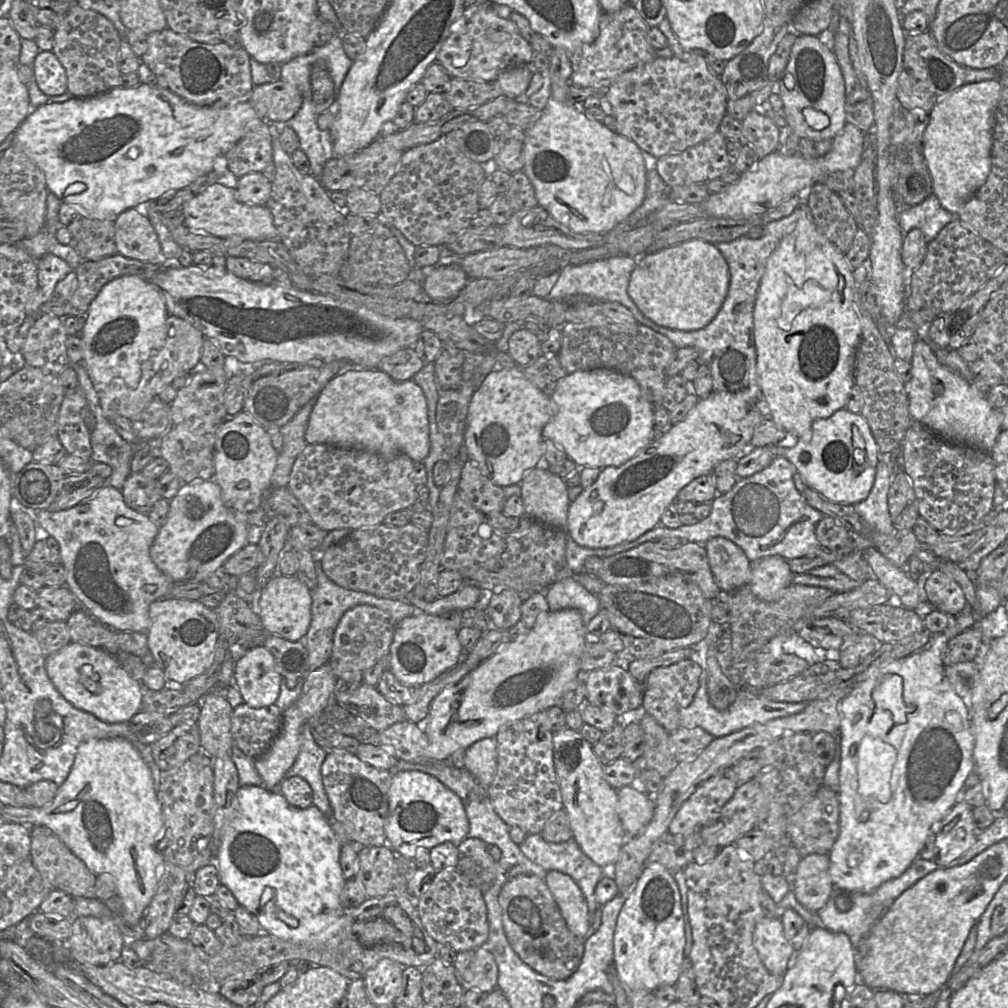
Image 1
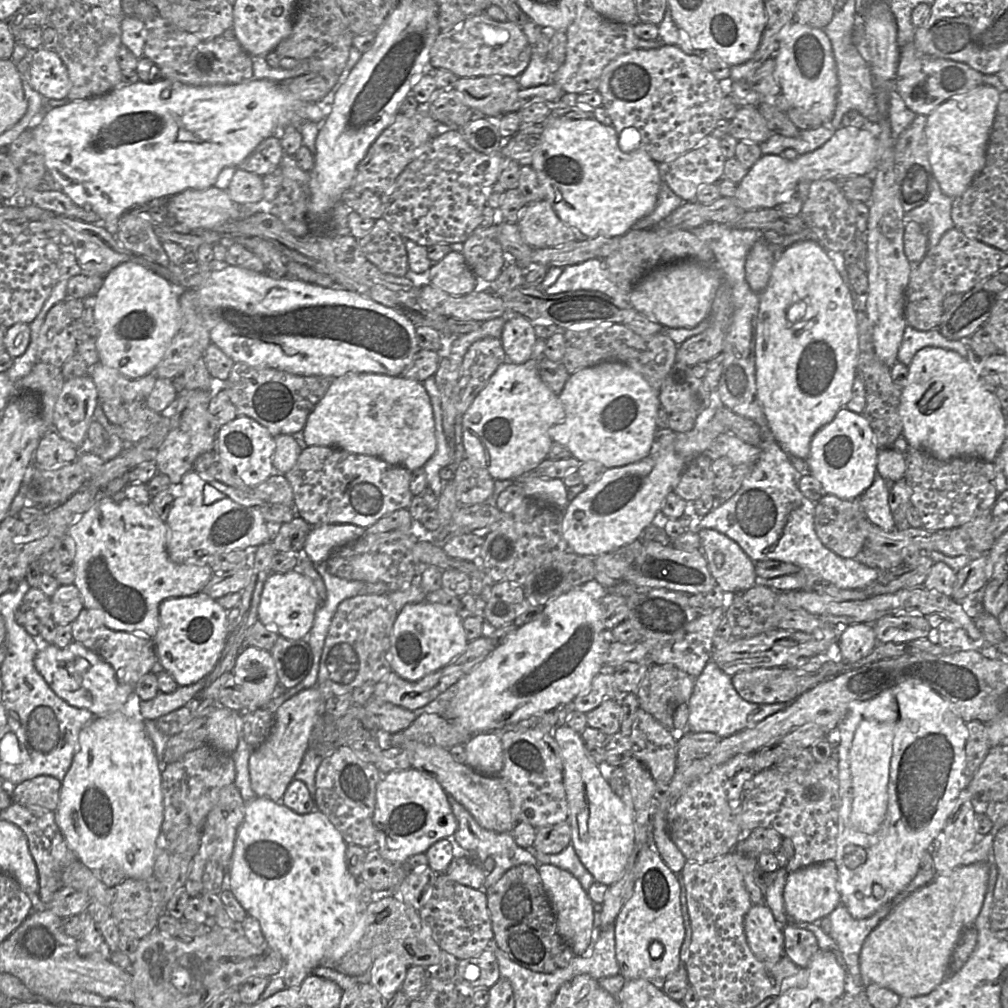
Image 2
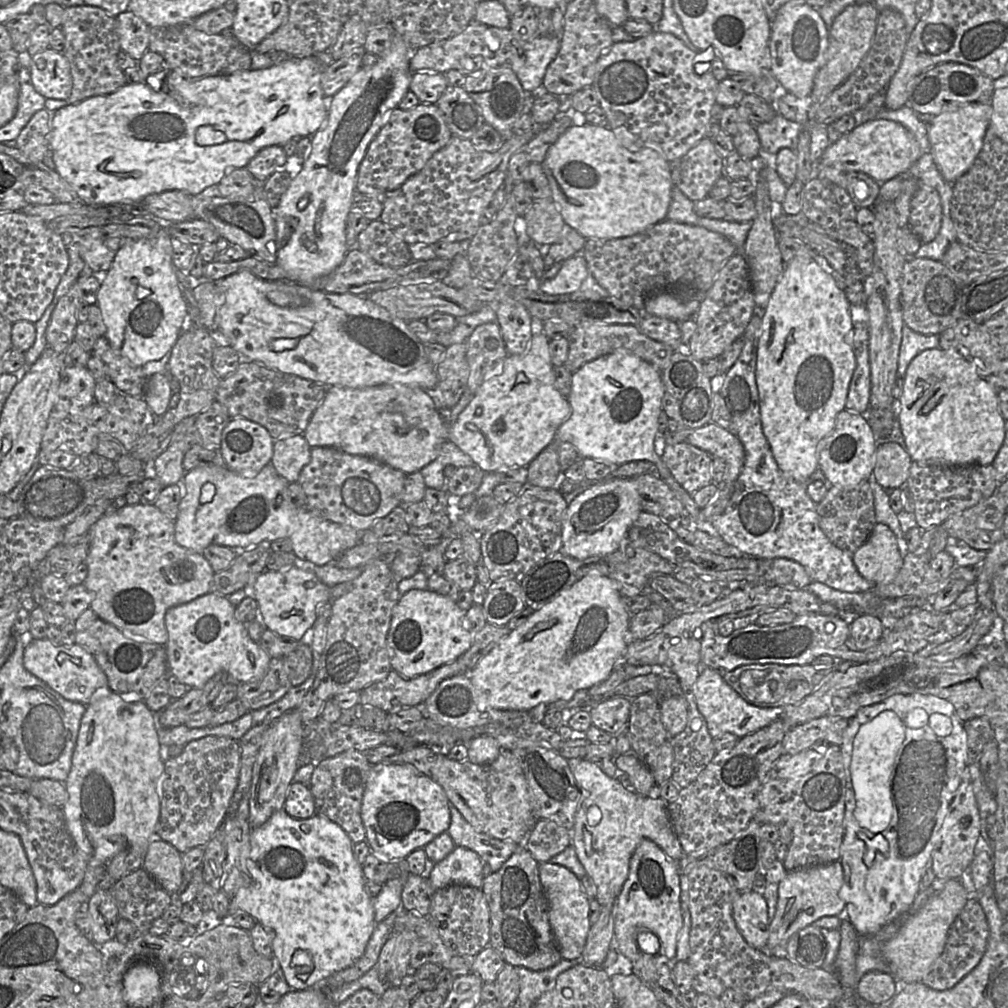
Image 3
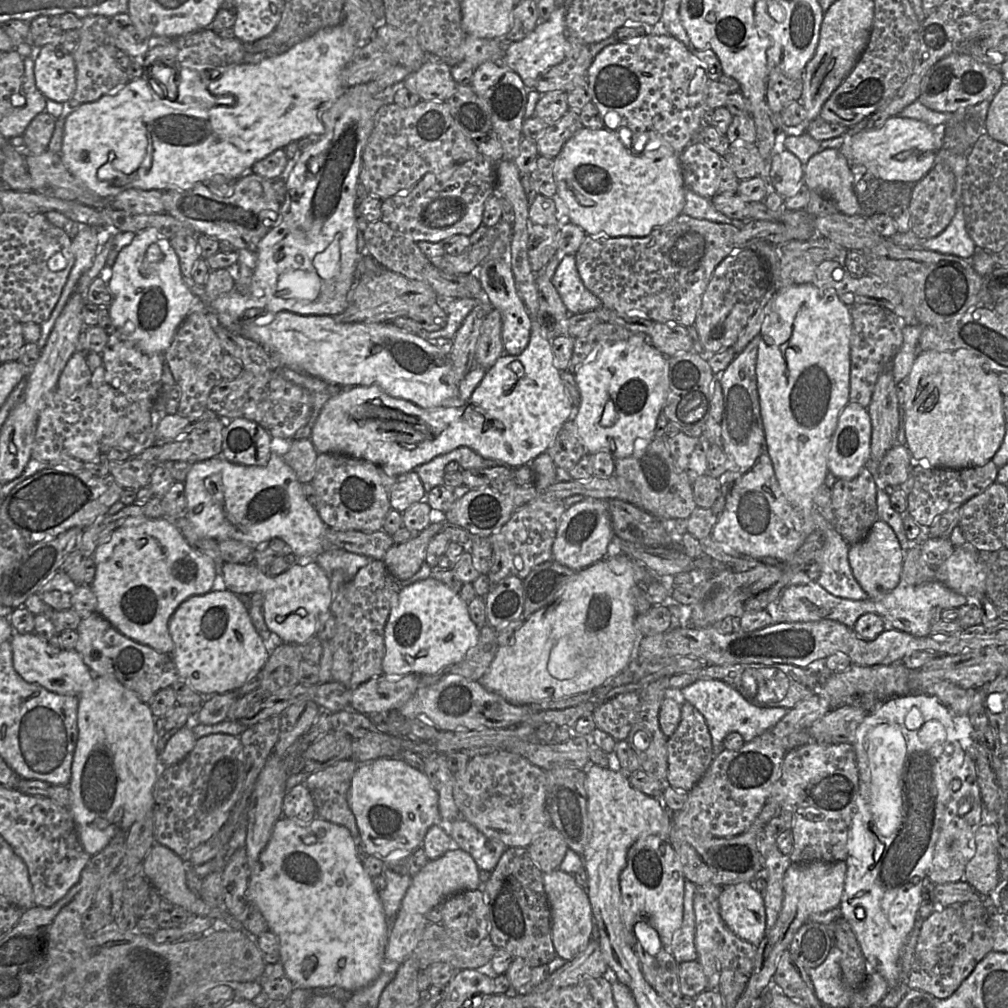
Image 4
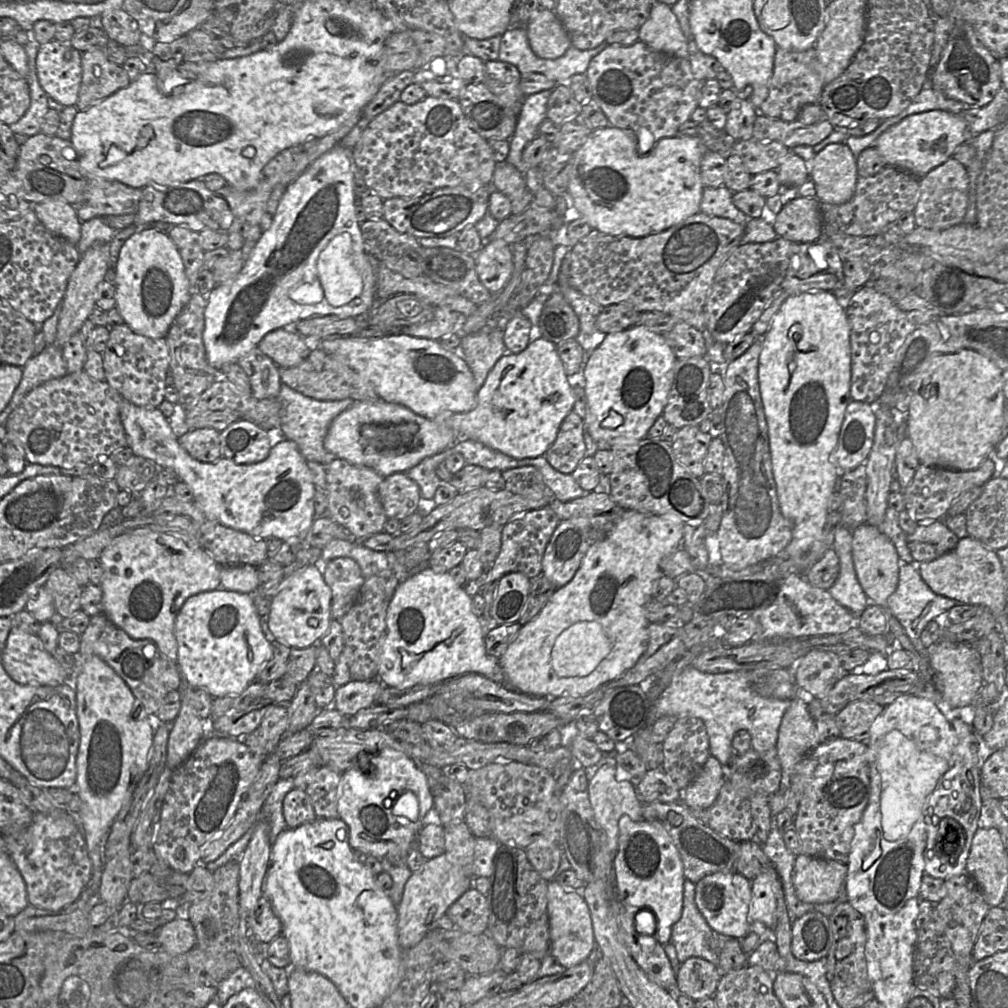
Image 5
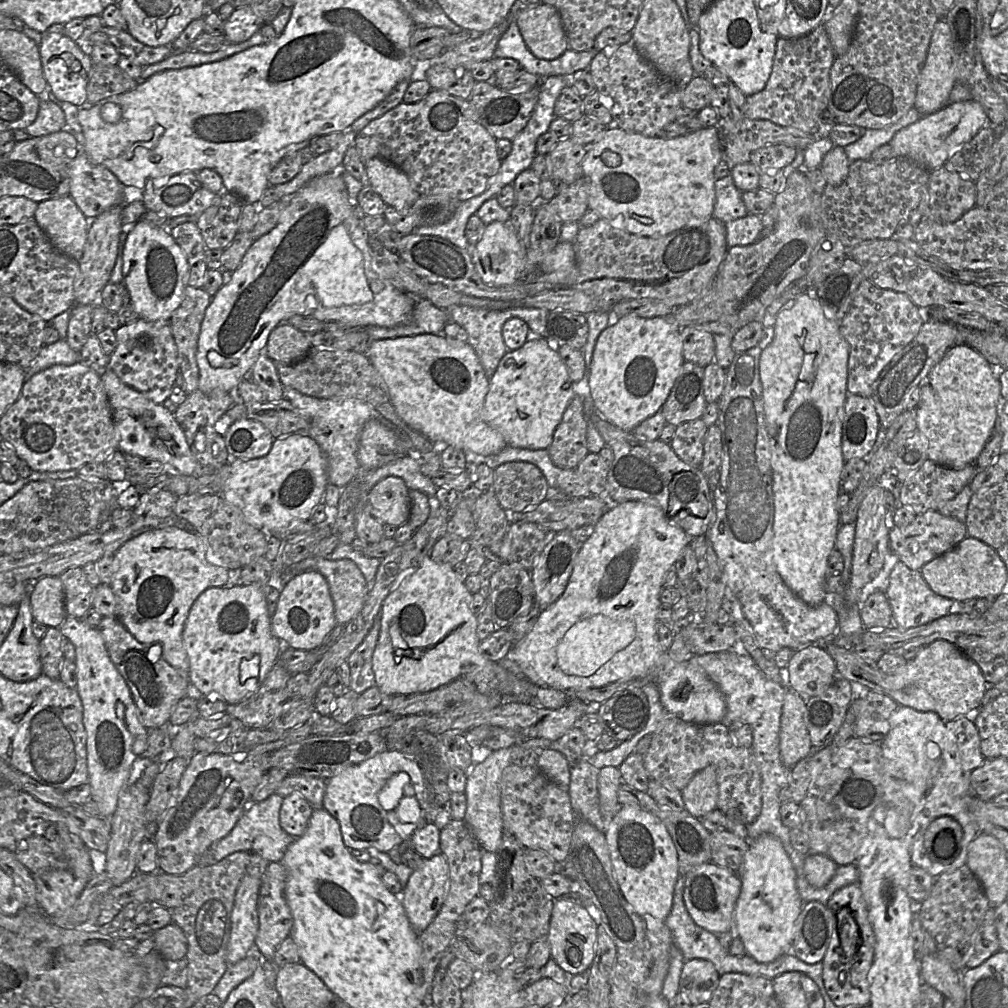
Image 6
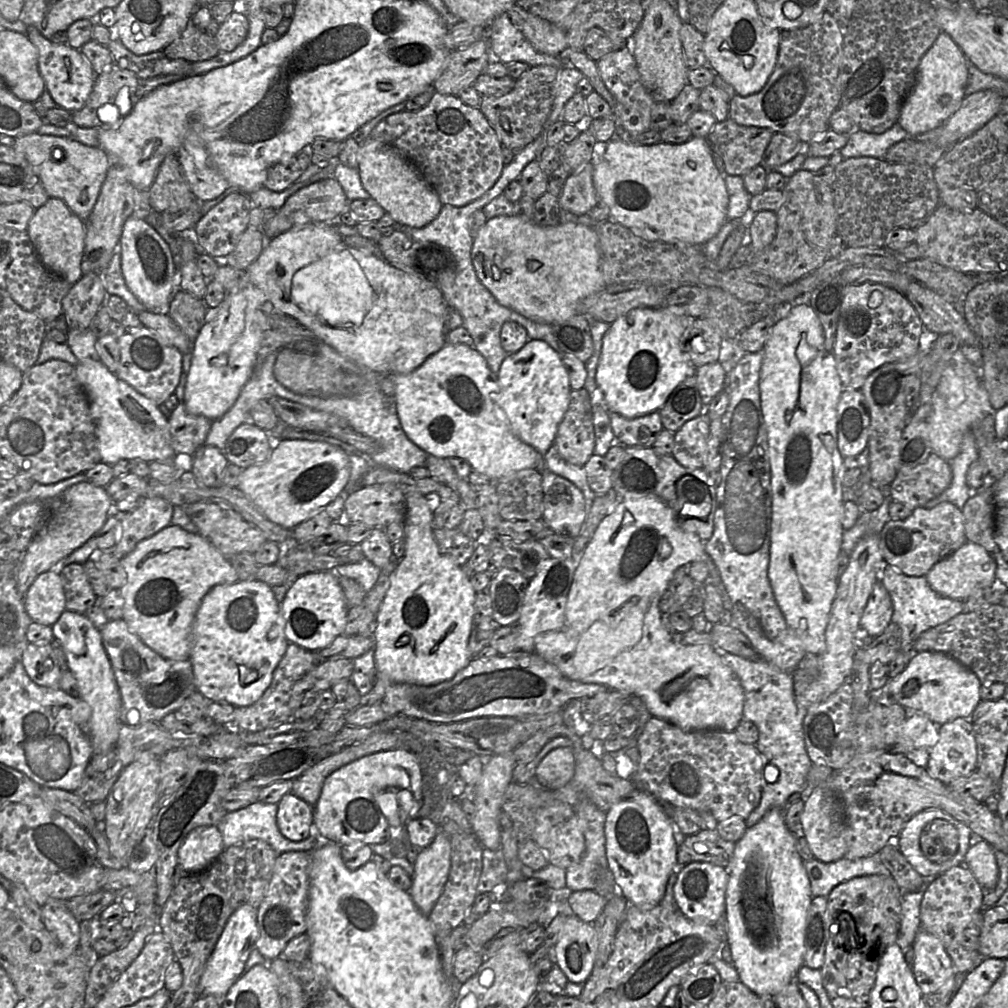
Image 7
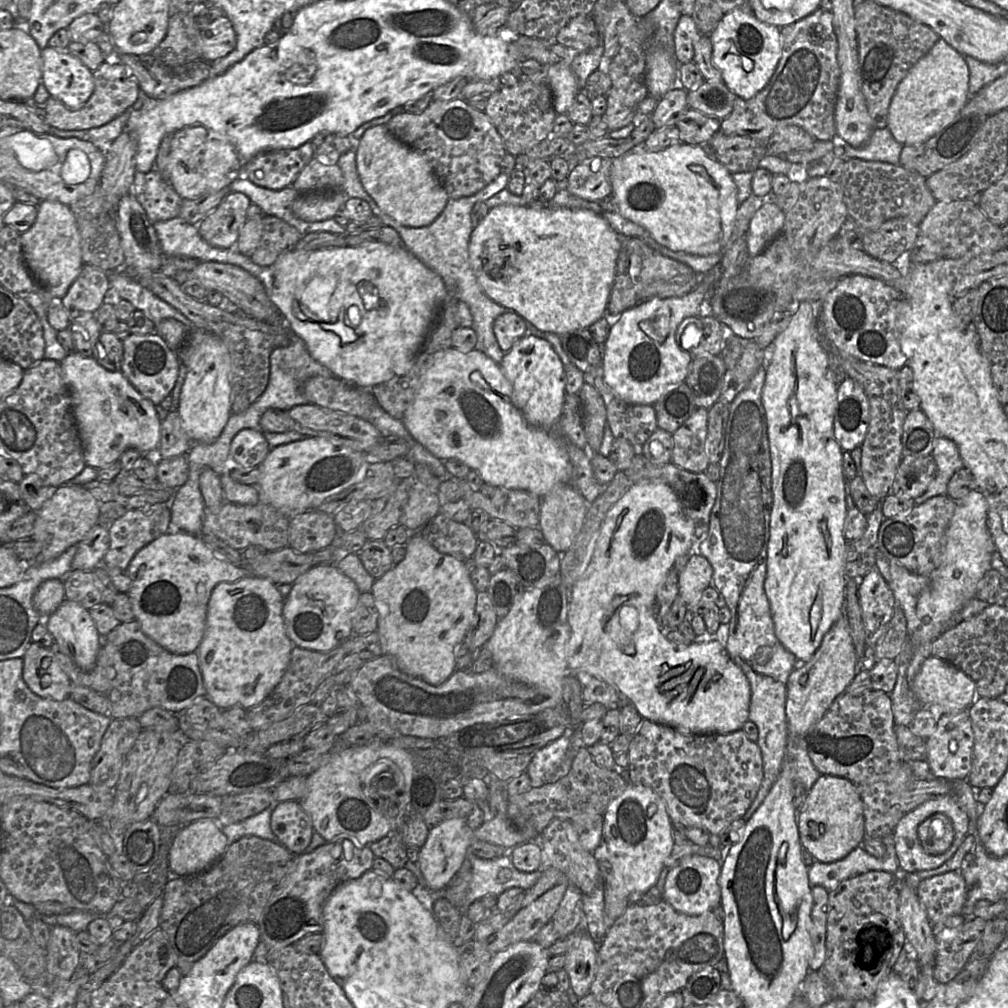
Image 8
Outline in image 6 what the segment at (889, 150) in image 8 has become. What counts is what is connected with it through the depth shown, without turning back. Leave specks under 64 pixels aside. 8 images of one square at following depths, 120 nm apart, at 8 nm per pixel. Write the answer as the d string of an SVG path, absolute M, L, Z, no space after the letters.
M912 107L899 121L881 129L866 129L863 136L844 147L850 163L856 160L868 160L878 147L888 144L901 129L919 120L922 115Z

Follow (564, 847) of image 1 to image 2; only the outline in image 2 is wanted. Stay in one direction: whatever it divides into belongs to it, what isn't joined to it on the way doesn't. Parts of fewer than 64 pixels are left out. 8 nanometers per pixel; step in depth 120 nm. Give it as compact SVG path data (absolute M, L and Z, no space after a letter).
M571 843L558 854L543 854L532 848L529 850L540 865L551 864L571 873L587 893L590 886L595 882L593 876L581 863Z

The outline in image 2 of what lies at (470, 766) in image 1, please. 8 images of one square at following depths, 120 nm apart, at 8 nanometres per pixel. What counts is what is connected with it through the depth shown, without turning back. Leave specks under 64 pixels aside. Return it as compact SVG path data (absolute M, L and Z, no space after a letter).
M483 732L473 735L465 744L466 763L485 775L498 775L504 764L500 735Z

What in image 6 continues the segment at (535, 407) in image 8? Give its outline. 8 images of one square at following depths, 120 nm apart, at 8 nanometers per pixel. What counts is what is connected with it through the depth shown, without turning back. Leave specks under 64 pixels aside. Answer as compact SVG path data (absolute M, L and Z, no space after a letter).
M544 338L526 341L519 349L508 350L500 360L495 373L490 377L489 391L483 407L483 418L501 433L508 446L529 450L548 449L554 432L574 396L567 367L558 352L552 350Z

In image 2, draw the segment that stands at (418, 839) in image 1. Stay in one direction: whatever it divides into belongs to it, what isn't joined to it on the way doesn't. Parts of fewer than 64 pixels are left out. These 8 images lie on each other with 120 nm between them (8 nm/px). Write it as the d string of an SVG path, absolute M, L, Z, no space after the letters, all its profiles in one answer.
M414 767L382 775L376 788L373 823L377 831L376 848L391 863L425 853L431 845L452 836L458 828L443 787L433 776Z

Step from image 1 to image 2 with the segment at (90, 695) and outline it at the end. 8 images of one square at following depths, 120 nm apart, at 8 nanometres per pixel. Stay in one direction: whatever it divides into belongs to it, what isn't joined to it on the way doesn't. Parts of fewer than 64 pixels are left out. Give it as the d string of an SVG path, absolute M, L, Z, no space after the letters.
M74 640L65 648L52 643L40 645L34 665L53 692L71 706L87 709L95 716L122 711L127 716L140 717L136 702L141 699L135 693L134 686L120 683L110 664Z

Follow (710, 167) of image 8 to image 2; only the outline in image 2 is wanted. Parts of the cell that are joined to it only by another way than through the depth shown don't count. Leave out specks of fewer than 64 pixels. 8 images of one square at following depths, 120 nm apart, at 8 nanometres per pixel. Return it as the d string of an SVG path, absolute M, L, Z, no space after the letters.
M596 119L558 120L551 127L546 128L539 139L540 143L534 153L531 166L536 171L540 183L545 189L545 199L551 204L558 217L564 223L578 229L587 238L596 238L598 236L621 237L631 230L638 220L649 215L654 210L662 182L658 163L641 147L632 152L622 151L618 134L612 126L605 126Z

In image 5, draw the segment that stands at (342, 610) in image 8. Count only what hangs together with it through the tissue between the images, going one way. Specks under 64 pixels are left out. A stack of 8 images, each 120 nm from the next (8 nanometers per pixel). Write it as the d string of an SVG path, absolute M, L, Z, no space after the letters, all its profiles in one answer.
M308 565L294 572L272 598L268 627L277 641L290 648L304 649L317 645L327 633L332 620L331 599L331 589L322 573L315 565Z

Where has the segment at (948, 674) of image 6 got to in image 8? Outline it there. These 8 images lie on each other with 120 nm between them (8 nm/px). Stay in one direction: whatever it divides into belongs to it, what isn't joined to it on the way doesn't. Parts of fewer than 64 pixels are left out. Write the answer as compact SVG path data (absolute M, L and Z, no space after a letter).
M936 656L926 658L911 683L911 691L923 706L938 705L944 713L968 710L976 699L976 685L970 677L951 663Z

